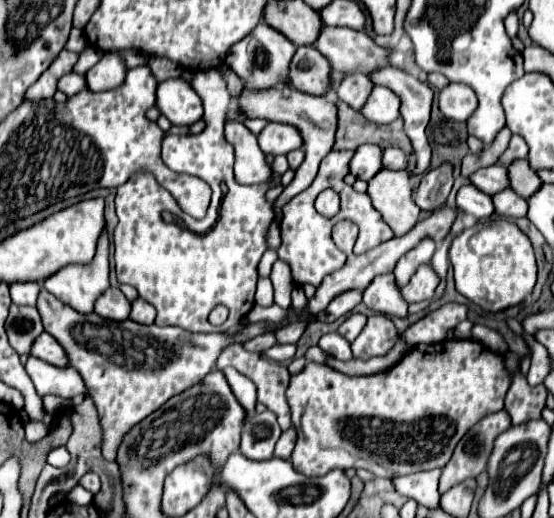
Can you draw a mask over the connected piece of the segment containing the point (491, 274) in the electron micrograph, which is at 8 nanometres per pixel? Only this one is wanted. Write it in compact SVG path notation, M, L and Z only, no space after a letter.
M497 219L481 227L465 229L449 249L449 261L455 271L457 291L479 305L483 311L503 311L519 305L533 293L537 283L537 263L527 235L511 221Z

